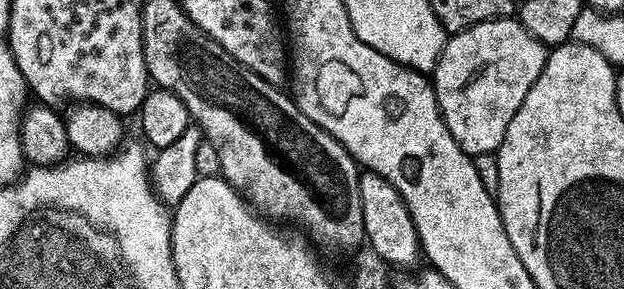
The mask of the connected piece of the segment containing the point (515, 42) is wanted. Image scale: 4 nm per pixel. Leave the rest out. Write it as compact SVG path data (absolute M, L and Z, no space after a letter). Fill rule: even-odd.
M517 18L488 21L447 38L438 67L432 72L432 82L434 92L438 94L442 120L448 125L452 137L456 137L460 149L464 149L471 157L479 157L478 155L493 156L502 148L508 137L508 125L512 125L512 117L520 113L520 105L524 105L524 97L532 93L532 85L540 81L547 58L548 48L536 41L536 37L532 37L532 33L528 33L528 29L524 29Z

